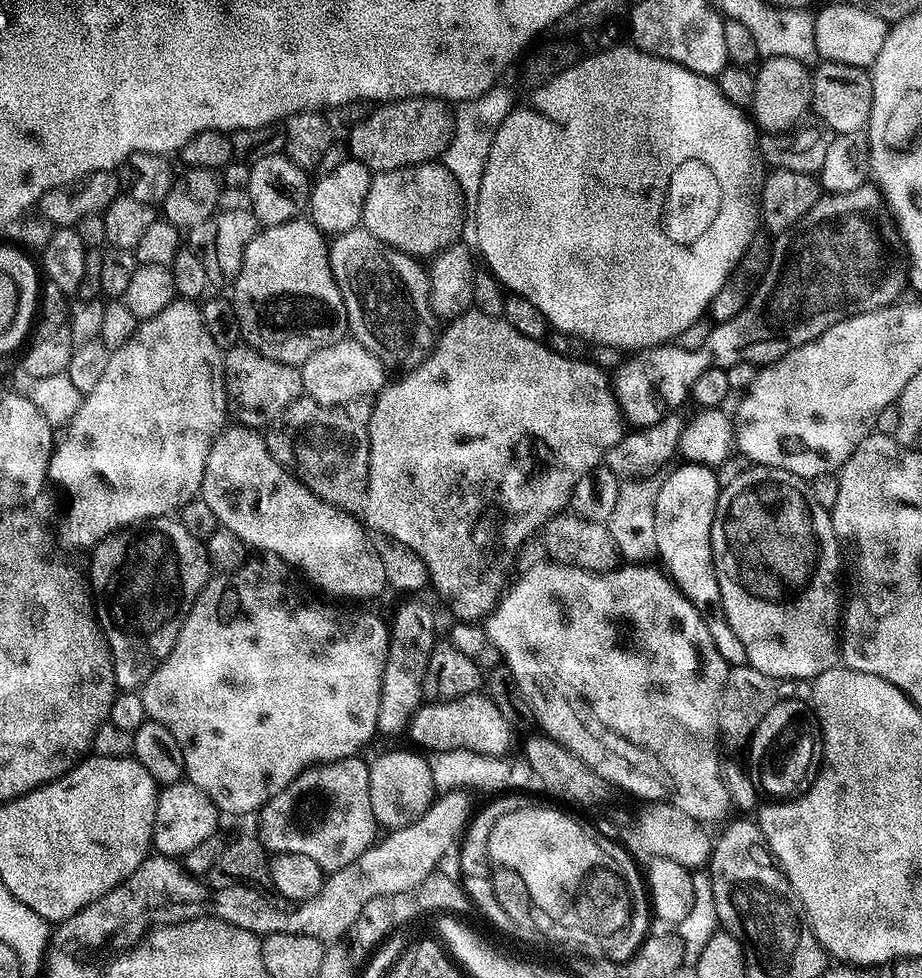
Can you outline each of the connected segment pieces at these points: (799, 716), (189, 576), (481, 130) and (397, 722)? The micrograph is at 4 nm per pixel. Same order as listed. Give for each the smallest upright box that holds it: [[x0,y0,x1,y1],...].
[[746,698,824,802],[87,518,210,690],[442,86,514,210],[376,598,438,737]]

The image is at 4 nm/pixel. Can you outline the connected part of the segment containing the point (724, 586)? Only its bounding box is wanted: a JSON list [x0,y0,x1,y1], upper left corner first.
[710,466,842,682]

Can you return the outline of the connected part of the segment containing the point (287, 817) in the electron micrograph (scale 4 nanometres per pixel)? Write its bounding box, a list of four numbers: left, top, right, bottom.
[258,755,378,874]

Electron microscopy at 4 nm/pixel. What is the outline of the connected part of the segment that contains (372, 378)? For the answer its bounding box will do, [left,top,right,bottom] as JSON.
[299,338,386,408]

